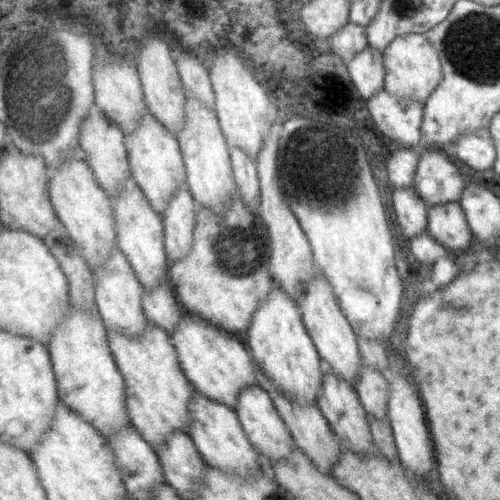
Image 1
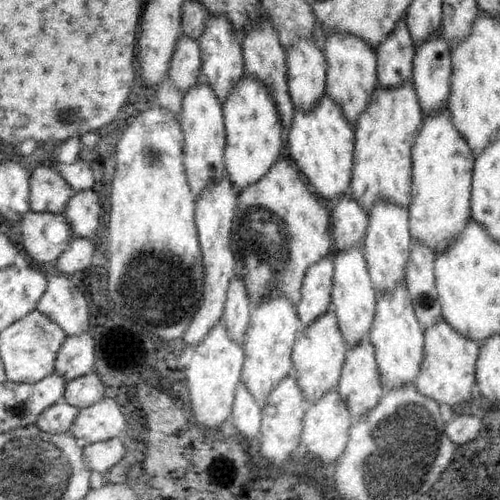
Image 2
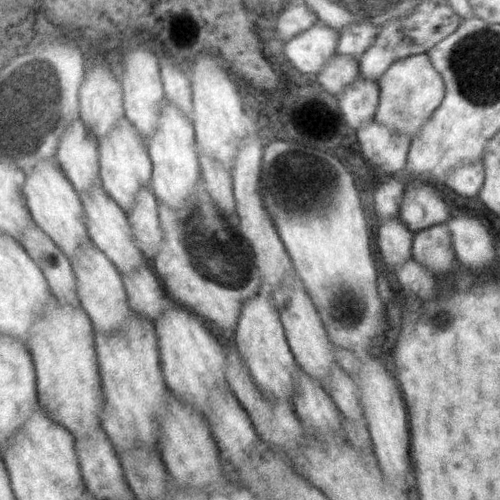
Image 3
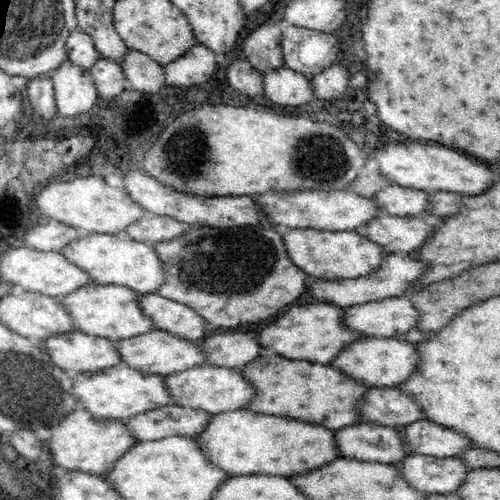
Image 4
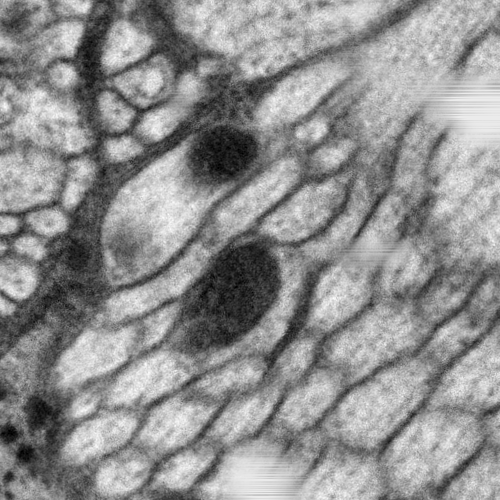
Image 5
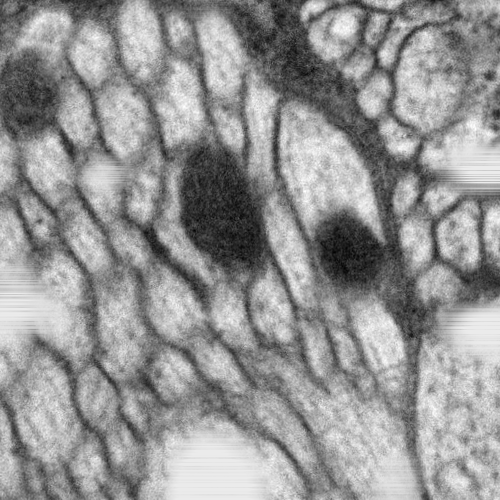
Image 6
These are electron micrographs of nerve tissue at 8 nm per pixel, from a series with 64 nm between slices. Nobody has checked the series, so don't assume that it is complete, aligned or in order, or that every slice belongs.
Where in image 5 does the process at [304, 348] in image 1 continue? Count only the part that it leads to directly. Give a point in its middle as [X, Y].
[308, 210]

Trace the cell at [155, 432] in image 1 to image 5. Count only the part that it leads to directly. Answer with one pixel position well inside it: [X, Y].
[380, 335]

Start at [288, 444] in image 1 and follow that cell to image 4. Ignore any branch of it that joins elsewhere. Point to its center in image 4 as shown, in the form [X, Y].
[391, 317]

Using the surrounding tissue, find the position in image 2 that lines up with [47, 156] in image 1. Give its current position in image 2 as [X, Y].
[413, 386]

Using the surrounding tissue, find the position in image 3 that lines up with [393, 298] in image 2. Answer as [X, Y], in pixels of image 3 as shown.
[79, 250]

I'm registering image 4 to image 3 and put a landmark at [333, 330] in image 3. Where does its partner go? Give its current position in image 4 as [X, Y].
[343, 180]

